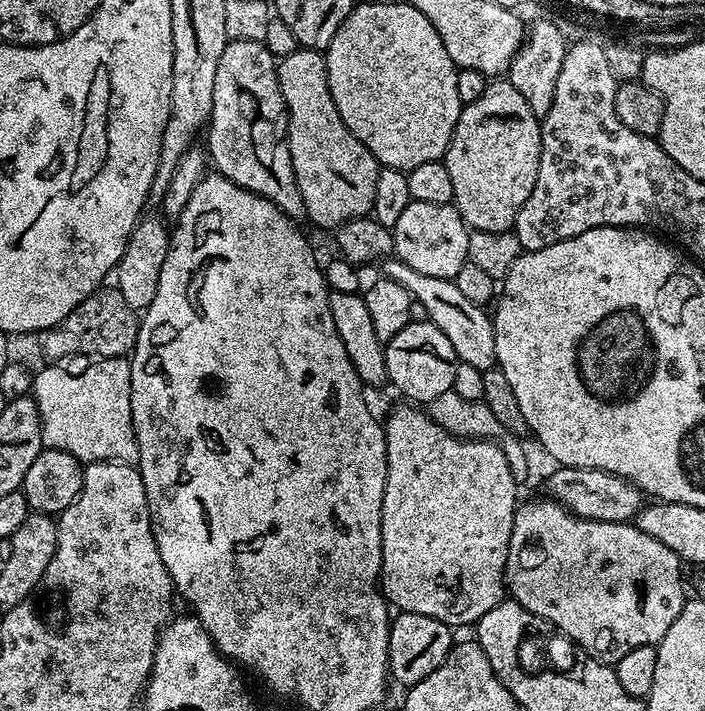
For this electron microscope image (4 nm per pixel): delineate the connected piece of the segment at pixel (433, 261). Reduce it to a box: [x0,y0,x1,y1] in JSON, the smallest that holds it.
[391,199,470,280]

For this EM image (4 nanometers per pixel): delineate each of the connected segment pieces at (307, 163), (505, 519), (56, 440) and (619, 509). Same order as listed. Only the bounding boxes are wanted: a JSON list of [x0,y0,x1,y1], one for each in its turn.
[[276,47,382,230],[378,402,518,626],[30,356,140,464],[547,468,646,524]]

